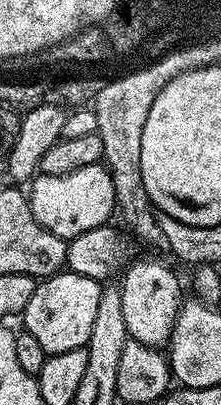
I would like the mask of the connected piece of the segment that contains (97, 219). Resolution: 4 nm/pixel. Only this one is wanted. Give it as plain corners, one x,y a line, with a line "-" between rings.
104,164
80,167
69,174
51,175
41,173
32,178
28,186
29,206
35,219
51,235
62,237
69,242
75,235
83,235
83,231
95,231
95,227
106,224
117,203
117,191
113,186
113,177

